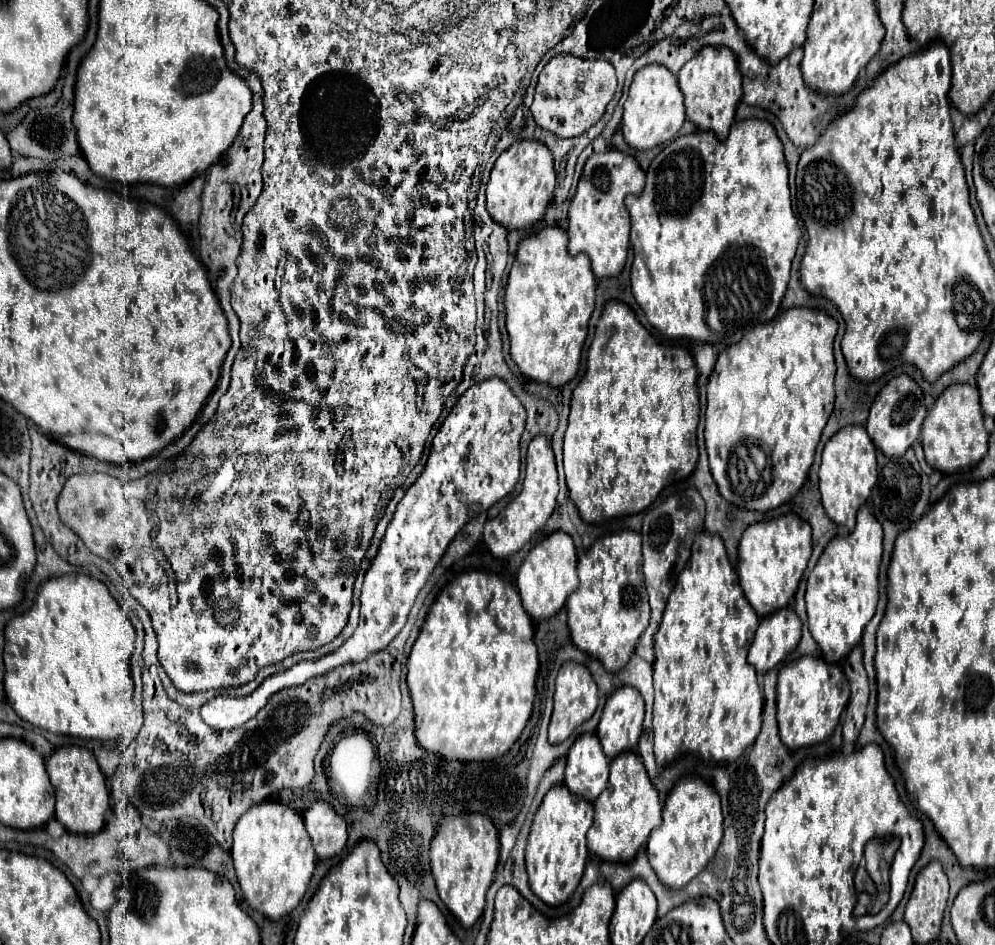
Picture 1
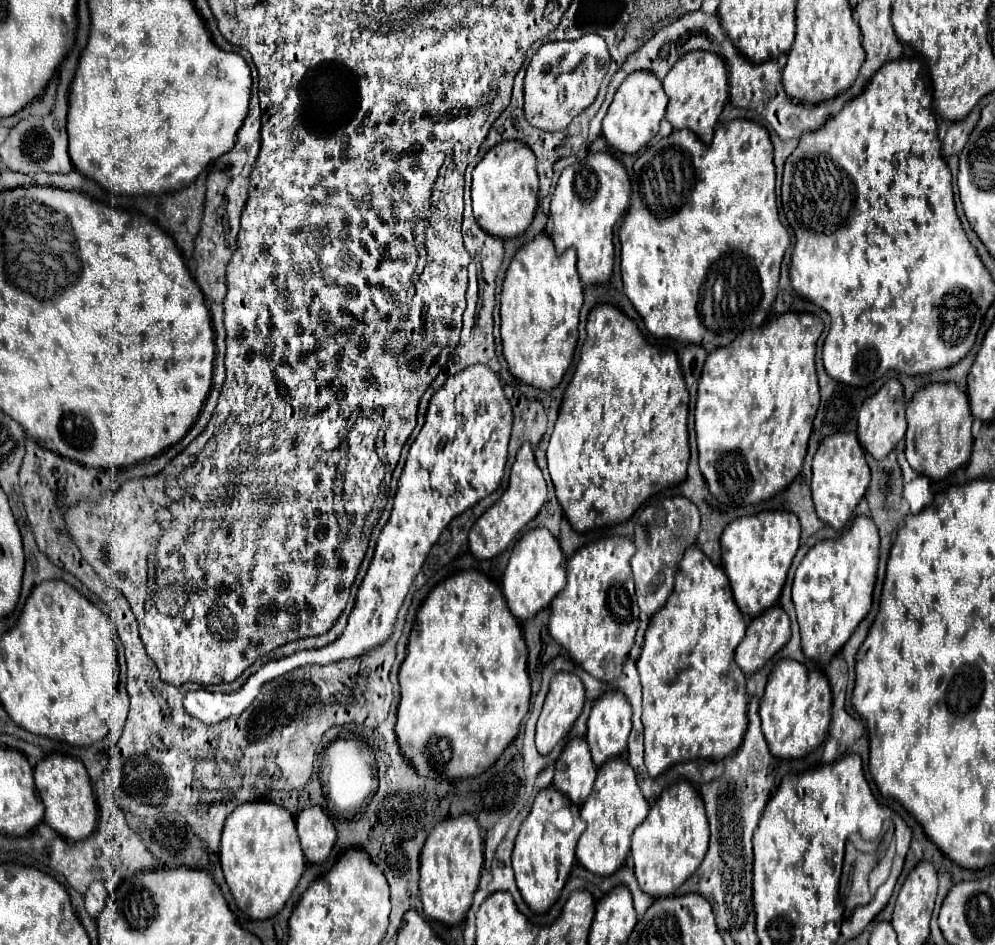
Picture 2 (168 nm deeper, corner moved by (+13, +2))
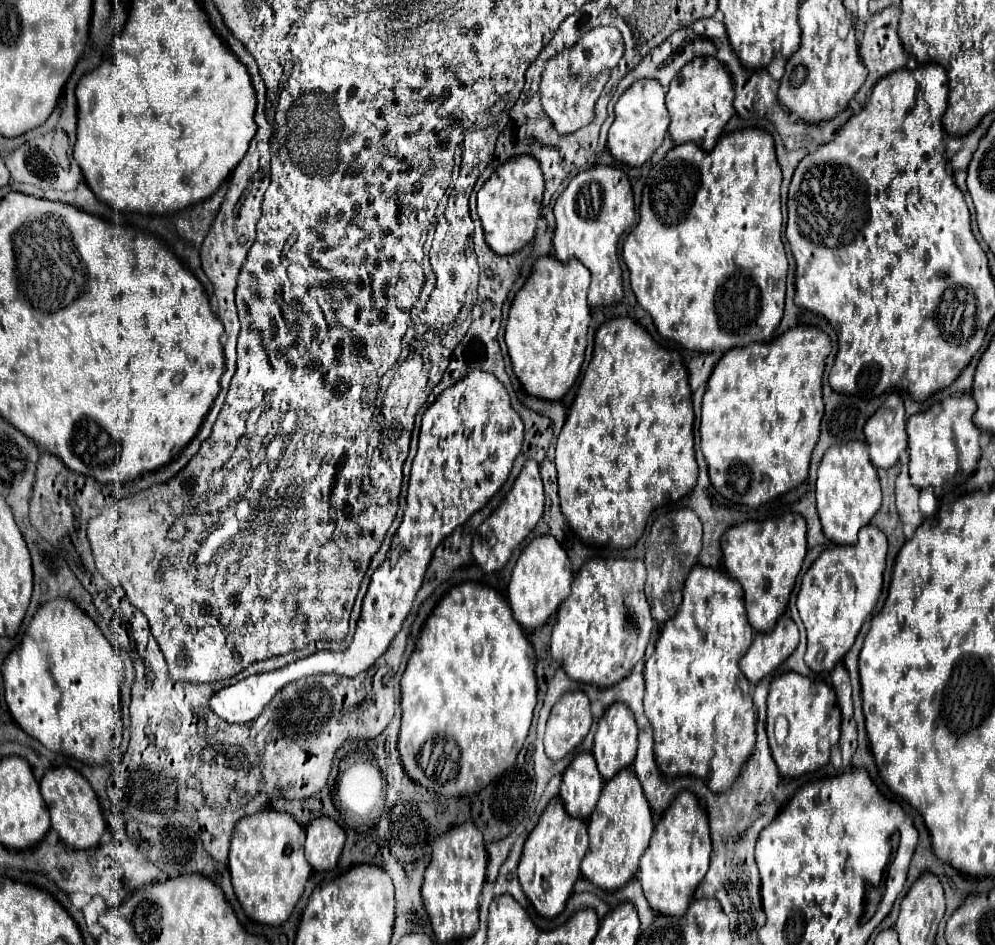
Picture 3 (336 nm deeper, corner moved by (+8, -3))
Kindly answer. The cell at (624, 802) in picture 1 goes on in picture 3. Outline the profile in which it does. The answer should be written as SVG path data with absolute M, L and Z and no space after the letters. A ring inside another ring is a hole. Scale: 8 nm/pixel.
M627 767L605 783L587 827L591 851L581 861L581 873L599 889L613 893L635 877L639 869L639 857L647 849L653 833L653 815L641 785L637 783L637 775L633 775L633 769Z

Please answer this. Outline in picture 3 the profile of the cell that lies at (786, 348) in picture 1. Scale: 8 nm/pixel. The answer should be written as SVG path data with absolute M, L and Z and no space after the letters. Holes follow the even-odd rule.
M797 325L773 341L735 347L719 359L703 395L699 431L711 483L725 499L747 507L759 507L807 479L809 459L819 439L819 423L823 417L821 379L829 353L831 339L825 331L819 327Z

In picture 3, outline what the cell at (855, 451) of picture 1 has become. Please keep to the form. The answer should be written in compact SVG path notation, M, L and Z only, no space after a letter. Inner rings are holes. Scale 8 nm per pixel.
M849 441L829 447L829 451L823 455L817 475L817 511L825 537L837 545L857 543L857 531L871 521L879 507L881 487L877 471L869 459L867 445L861 441Z

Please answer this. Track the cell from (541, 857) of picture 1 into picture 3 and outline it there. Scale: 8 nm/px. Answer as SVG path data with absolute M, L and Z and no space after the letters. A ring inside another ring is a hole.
M561 799L549 801L543 815L539 817L539 823L525 841L517 869L521 887L539 915L555 917L565 909L565 903L573 893L573 885L579 879L579 863L587 851L589 851L587 823L583 819L571 817L565 811Z

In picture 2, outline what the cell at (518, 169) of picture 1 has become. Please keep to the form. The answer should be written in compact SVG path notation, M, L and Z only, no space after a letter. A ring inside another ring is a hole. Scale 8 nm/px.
M502 142L486 152L472 172L472 208L480 228L498 238L520 236L534 218L538 206L536 156L524 142Z

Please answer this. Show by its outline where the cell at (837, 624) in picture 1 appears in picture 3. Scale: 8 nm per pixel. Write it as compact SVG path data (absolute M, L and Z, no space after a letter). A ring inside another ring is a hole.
M865 525L855 545L825 549L803 575L797 595L797 609L807 629L805 663L815 671L831 671L851 649L865 619L873 613L883 587L887 539L881 529Z

